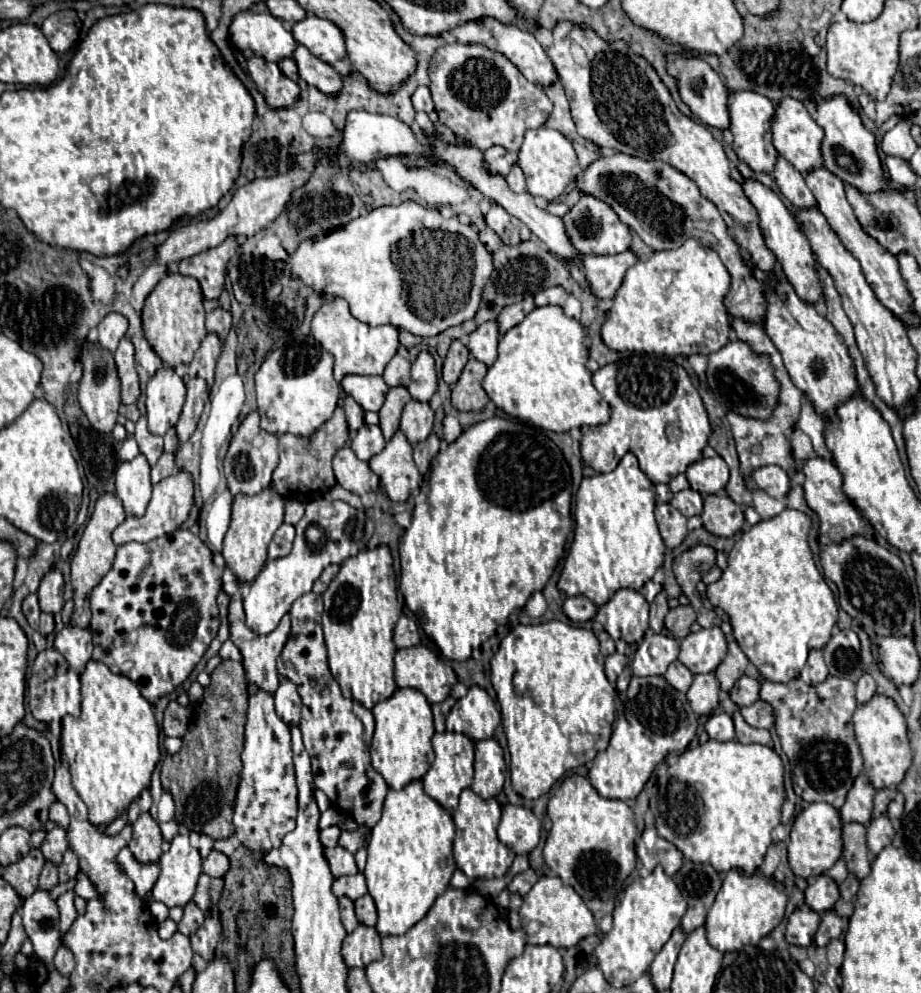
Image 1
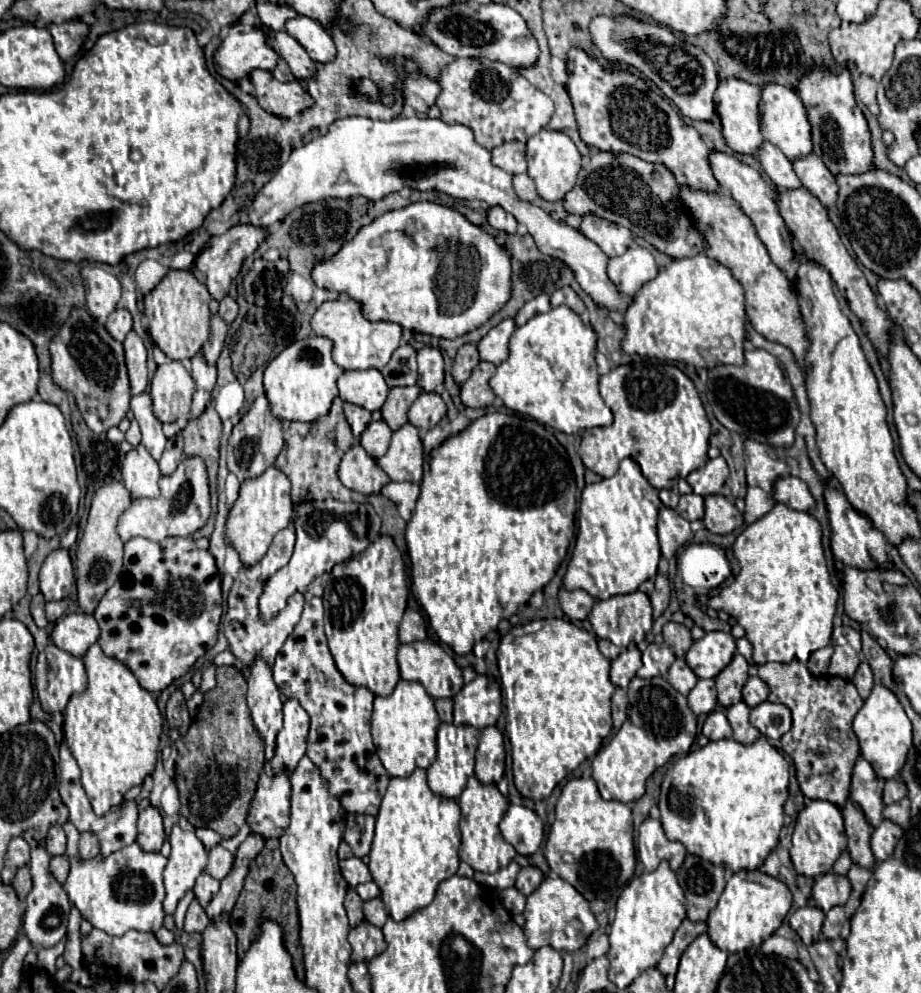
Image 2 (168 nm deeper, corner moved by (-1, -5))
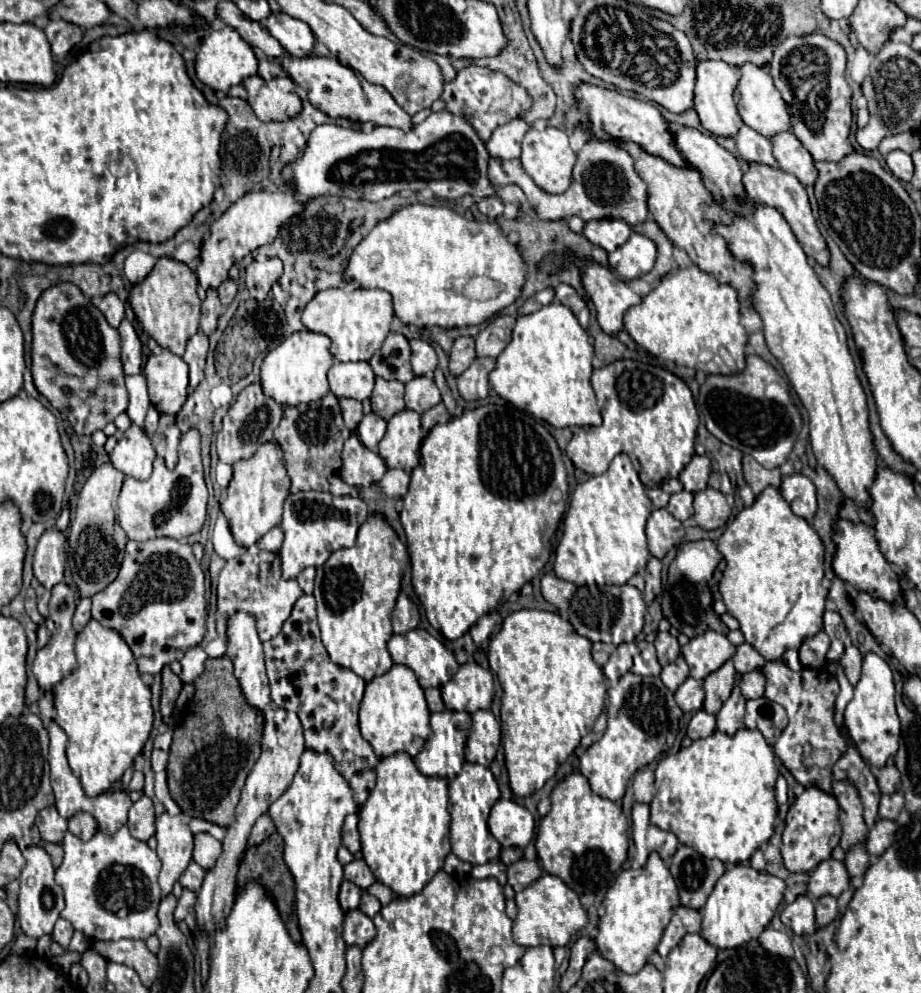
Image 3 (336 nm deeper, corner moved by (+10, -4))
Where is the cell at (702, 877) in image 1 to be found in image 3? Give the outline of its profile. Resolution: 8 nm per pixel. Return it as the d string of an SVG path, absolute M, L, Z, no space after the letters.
M681 845L669 861L669 871L679 887L681 905L701 909L717 879L725 873L725 865L719 859L707 859L691 847Z

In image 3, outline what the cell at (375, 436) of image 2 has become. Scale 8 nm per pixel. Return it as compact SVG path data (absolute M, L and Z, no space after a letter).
M369 413L369 415L365 415L365 417L361 419L361 423L359 423L359 427L357 427L357 437L359 437L359 441L361 441L367 449L377 451L377 445L379 445L379 441L381 441L383 435L385 435L385 427L387 427L387 421L385 421L385 419L377 417L375 413Z

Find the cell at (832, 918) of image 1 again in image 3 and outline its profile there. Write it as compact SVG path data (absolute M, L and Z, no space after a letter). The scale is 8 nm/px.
M821 897L821 899L815 903L817 927L823 929L823 927L829 925L835 917L837 917L837 901L835 901L835 897Z

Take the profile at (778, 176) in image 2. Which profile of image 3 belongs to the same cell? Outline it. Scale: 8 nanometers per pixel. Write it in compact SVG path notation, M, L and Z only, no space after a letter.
M743 125L739 129L739 135L735 137L737 141L737 151L739 155L749 161L749 163L761 163L761 165L769 165L769 167L777 167L777 161L771 153L771 141L763 135L759 135L757 131L753 131L751 127Z

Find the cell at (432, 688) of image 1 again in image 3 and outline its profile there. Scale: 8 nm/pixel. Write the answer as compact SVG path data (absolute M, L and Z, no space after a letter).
M413 629L405 635L393 635L391 641L387 643L387 647L389 647L393 663L407 665L415 673L415 677L423 689L443 687L447 681L453 679L453 675L459 669L459 663L455 661L453 653L447 651L447 647L441 641L437 641L435 637L431 637L425 629Z

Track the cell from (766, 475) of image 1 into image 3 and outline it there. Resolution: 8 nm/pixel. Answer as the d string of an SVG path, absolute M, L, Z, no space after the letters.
M805 475L783 477L779 491L787 499L795 515L805 517L805 519L811 519L815 515L815 509L817 509L815 485Z

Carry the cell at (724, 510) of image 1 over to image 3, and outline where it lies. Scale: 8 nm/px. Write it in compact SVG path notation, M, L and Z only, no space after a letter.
M711 487L695 493L693 507L695 507L693 517L701 529L723 527L731 515L731 509L725 501L725 495L721 491L711 489Z

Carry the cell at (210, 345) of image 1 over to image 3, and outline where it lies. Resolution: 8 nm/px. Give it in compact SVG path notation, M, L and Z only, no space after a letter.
M209 289L207 291L207 299L203 301L201 305L201 333L205 335L211 335L215 329L217 329L217 319L221 315L221 303L217 301L217 291L215 289Z

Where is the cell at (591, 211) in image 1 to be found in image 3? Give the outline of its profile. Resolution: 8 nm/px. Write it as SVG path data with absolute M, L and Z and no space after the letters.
M599 219L599 221L587 221L581 235L605 251L613 251L629 239L631 227L625 225L623 221Z

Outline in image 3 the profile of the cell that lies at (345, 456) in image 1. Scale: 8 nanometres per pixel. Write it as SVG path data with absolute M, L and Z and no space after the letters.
M355 433L345 441L341 459L343 459L343 465L339 469L341 479L347 485L353 485L357 489L369 487L369 485L377 483L385 475L385 471L387 471L385 461L375 451L365 449L357 441Z

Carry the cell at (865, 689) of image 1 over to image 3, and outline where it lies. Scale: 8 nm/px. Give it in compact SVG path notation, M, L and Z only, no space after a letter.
M847 645L845 653L841 657L841 667L851 685L857 685L857 681L861 677L861 663L863 663L863 657L861 657L859 649L855 645Z

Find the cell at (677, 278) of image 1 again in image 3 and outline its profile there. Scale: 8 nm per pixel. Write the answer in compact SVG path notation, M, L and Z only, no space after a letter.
M691 265L665 275L639 305L633 305L625 313L623 323L639 347L649 351L659 364L668 365L673 374L688 381L700 370L721 375L743 371L747 331L739 319L737 291L731 285L719 285L713 275Z

